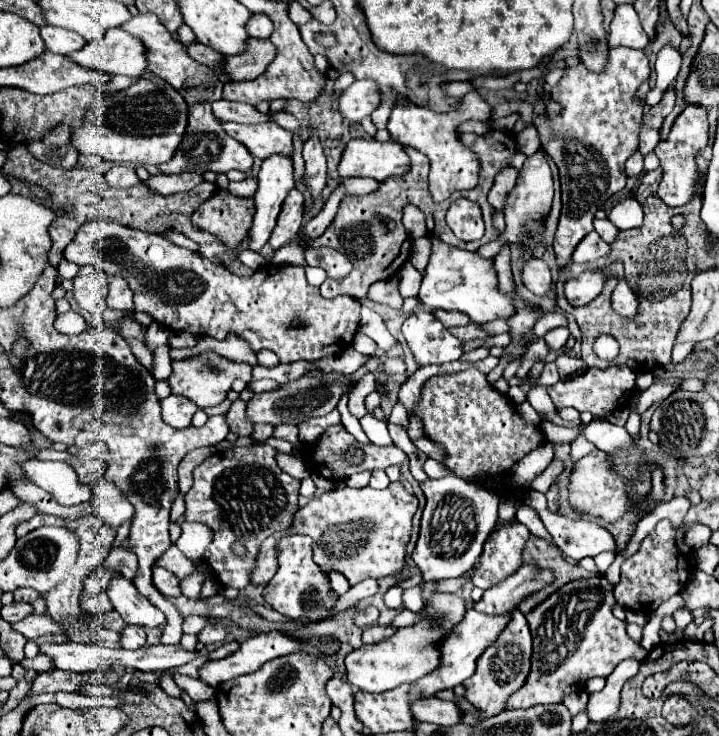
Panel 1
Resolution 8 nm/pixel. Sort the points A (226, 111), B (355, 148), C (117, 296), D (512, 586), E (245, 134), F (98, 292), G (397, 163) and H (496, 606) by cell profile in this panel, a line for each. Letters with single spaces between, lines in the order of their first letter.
A
B G
C
D H
E
F

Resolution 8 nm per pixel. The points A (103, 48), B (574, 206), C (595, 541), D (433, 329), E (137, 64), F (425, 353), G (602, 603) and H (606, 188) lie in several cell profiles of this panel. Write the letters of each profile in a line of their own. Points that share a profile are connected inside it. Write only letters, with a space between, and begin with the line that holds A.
A E
B H
C
D F
G

